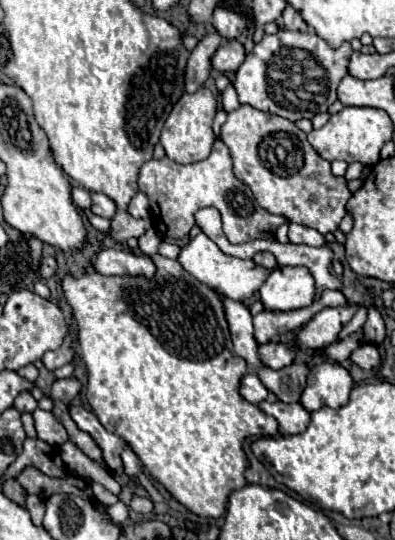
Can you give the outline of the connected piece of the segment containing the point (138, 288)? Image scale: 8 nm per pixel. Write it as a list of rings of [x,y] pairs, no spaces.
[[[151,228],[139,238],[139,250],[147,258],[151,258],[153,264],[157,266],[157,272],[155,272],[153,280],[143,280],[141,276],[101,276],[101,274],[83,274],[79,278],[67,274],[63,278],[63,294],[65,294],[65,300],[69,302],[69,306],[73,310],[73,320],[75,320],[75,326],[77,326],[79,354],[81,354],[81,360],[85,362],[87,374],[89,374],[87,402],[89,402],[91,410],[97,414],[99,422],[109,432],[117,434],[119,438],[123,438],[131,446],[131,450],[137,454],[137,458],[147,468],[147,472],[157,482],[161,482],[165,486],[165,490],[175,500],[179,500],[185,508],[189,508],[197,516],[219,518],[219,516],[225,514],[225,504],[227,504],[229,494],[247,484],[247,480],[245,480],[247,458],[245,458],[245,452],[243,452],[243,446],[241,446],[243,440],[247,436],[275,436],[279,426],[277,426],[275,418],[267,416],[263,410],[259,410],[259,406],[247,402],[239,394],[239,382],[247,374],[247,362],[241,356],[233,356],[235,352],[233,352],[233,344],[231,344],[231,336],[229,336],[221,296],[213,288],[209,288],[207,284],[199,282],[189,272],[185,272],[183,266],[177,260],[169,260],[169,258],[163,258],[159,254],[159,234],[157,234],[157,230]]]

